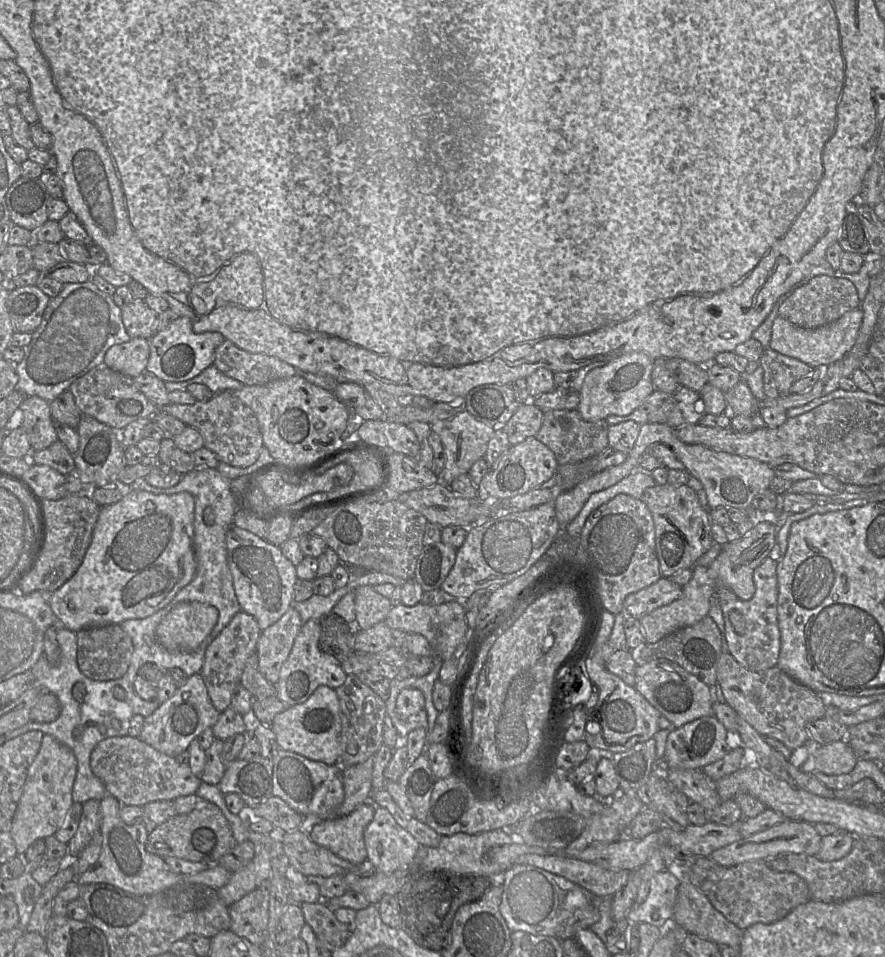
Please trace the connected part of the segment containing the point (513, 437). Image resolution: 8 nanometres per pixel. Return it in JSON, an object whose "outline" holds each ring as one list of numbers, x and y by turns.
{"outline":[[516,401,516,410,502,427,502,431,509,442,515,445,525,437,534,436,542,421,542,410,532,404]]}

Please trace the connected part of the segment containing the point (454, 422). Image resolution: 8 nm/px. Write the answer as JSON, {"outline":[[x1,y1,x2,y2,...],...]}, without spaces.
{"outline":[[463,412,428,424,430,431,439,438,443,447,444,468,438,475,438,482,449,486,457,476,467,473,472,464,484,456,484,437,488,425]]}

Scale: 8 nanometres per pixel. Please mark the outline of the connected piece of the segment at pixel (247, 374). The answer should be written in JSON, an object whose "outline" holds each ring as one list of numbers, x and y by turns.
{"outline":[[226,339,216,349,213,365,245,386,266,384,297,374,294,366,274,356,242,350]]}

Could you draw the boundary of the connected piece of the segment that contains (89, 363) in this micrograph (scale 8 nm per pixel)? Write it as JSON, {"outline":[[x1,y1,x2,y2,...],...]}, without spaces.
{"outline":[[91,280,64,284,61,292,50,298,39,327,32,333,31,342,23,347,24,357,15,365,18,375,16,390,26,397,37,396,50,403,69,390,74,381,96,366,104,364,105,354,111,346,128,342,130,339,122,322,121,308,114,303,110,295,100,291]]}

